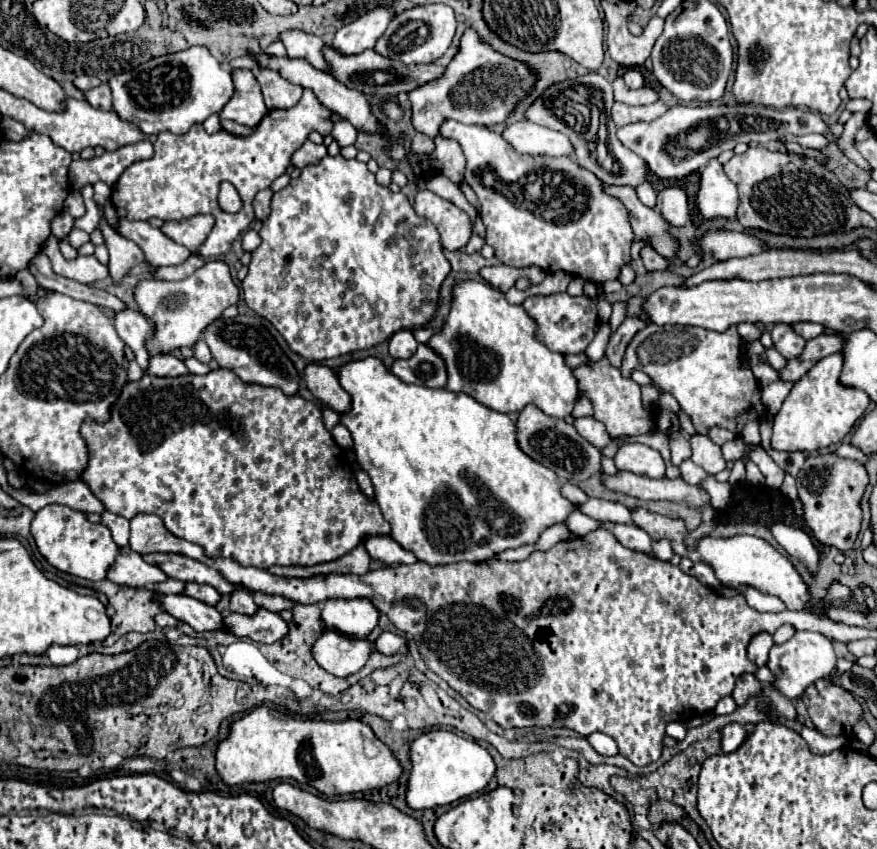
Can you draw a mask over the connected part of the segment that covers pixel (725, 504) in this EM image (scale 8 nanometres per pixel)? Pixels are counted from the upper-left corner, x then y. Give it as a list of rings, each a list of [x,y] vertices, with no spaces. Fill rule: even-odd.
[[[709,476],[701,486],[709,492],[711,505],[715,510],[727,510],[731,503],[731,486],[727,482],[717,482],[713,476]]]

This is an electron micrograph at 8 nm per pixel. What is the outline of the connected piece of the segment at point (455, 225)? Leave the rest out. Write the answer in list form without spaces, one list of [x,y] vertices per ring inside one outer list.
[[[421,188],[415,196],[413,208],[417,216],[423,216],[435,224],[441,236],[441,246],[445,250],[461,250],[469,242],[471,222],[467,214],[449,200],[437,196],[427,188]]]

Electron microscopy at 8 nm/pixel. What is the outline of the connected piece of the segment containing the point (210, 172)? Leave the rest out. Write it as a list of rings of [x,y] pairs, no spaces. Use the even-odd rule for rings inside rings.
[[[303,90],[297,106],[289,110],[271,110],[251,136],[233,136],[225,130],[207,134],[203,124],[193,124],[185,134],[159,132],[153,158],[129,166],[113,186],[111,200],[117,208],[127,210],[129,220],[161,218],[167,222],[191,218],[195,214],[211,214],[217,220],[213,236],[205,240],[199,254],[205,258],[223,256],[231,248],[231,242],[253,222],[253,196],[259,190],[269,188],[275,178],[287,170],[291,154],[303,146],[311,130],[317,130],[323,136],[331,132],[333,124],[329,124],[325,116],[329,116],[329,110],[311,90]],[[223,180],[229,180],[243,198],[243,208],[237,214],[227,214],[217,204],[217,192]]]

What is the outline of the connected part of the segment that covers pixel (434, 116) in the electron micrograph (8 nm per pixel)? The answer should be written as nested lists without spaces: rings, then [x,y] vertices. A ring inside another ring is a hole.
[[[467,28],[461,36],[457,54],[445,66],[443,76],[409,92],[413,126],[417,132],[433,138],[439,134],[445,120],[457,120],[461,124],[485,128],[493,124],[505,124],[515,106],[533,92],[537,78],[539,74],[527,64],[497,52],[489,42],[481,40],[475,28]]]

